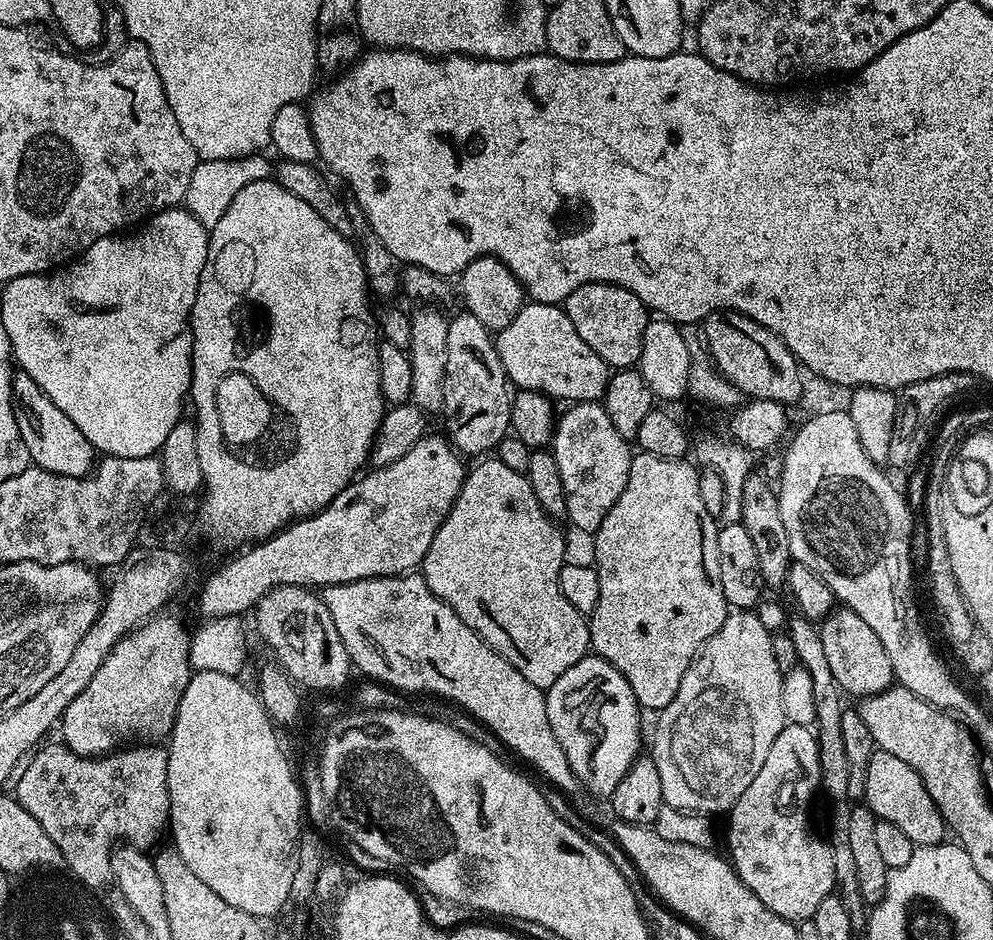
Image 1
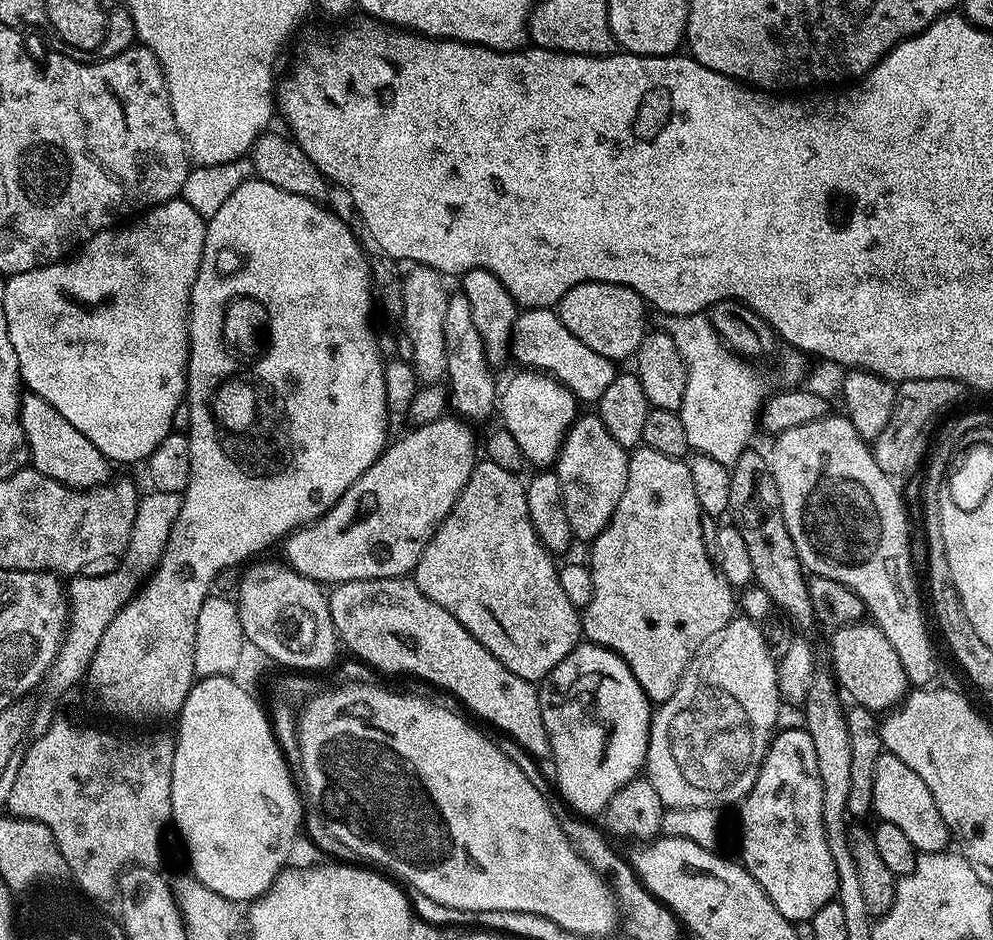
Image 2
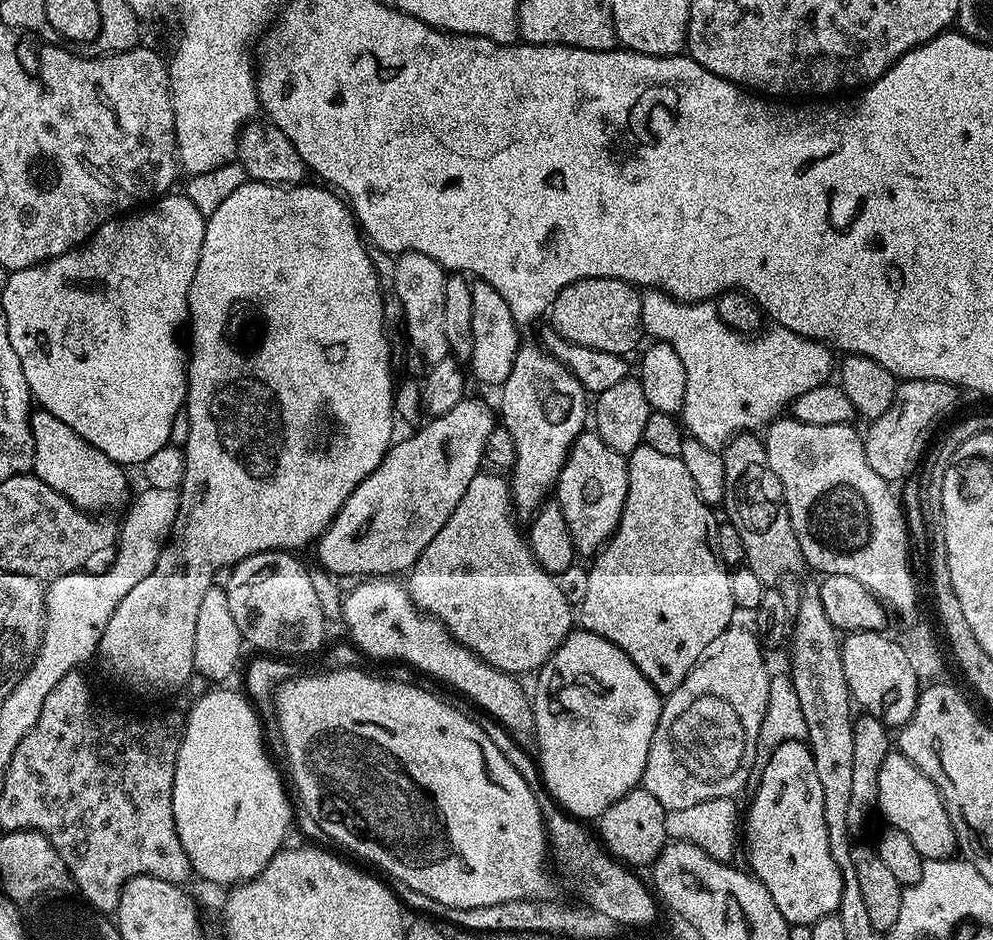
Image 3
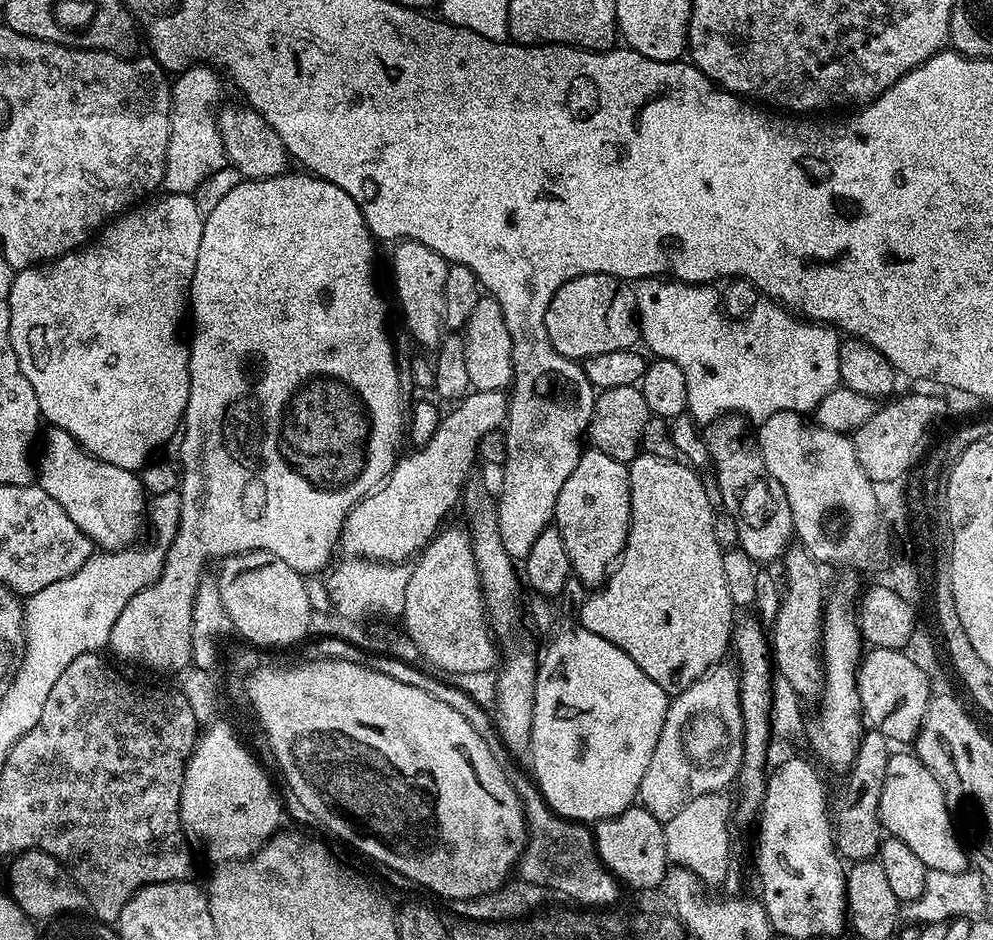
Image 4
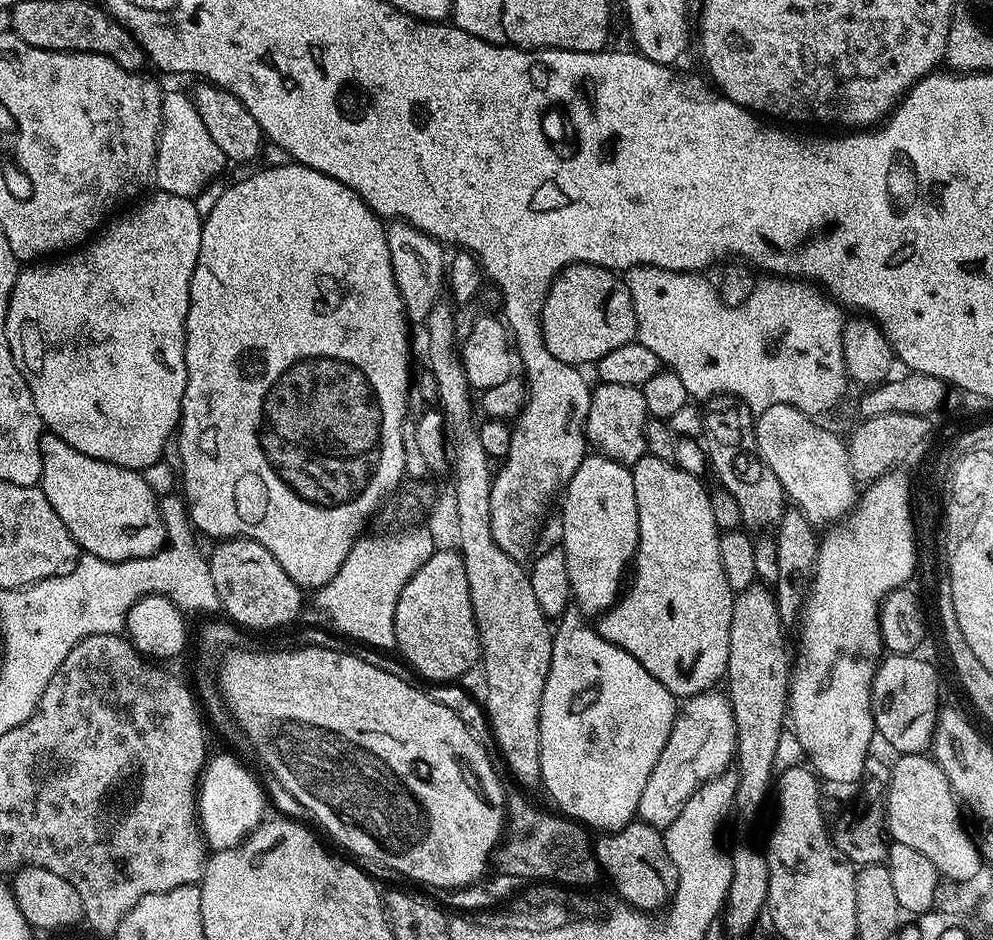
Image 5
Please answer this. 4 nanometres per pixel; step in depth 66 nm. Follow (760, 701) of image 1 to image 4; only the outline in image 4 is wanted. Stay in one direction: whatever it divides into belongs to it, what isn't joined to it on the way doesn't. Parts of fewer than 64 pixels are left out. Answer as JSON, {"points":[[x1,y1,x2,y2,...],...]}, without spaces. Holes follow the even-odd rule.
{"points":[[721,662,709,668,702,678,694,681,683,692,671,697,666,722,662,726,662,734,658,734,658,746,654,746,654,758,650,758,650,766,646,766,646,774,642,778,639,803,654,814,661,822,674,818,685,806,690,806,694,798,711,792,723,792,740,774,744,757,744,723,742,722,742,706,740,705,740,678,735,667,727,668]]}

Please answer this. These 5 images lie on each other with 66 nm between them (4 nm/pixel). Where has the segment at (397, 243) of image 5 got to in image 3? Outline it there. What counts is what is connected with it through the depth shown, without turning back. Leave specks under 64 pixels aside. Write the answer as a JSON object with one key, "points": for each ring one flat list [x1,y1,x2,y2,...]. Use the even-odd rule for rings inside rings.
{"points":[[401,252,395,259,397,269,395,271,394,286,398,298,401,299,402,308,405,310,407,343,413,353,416,351,425,360,425,365,431,366,449,357,450,354,446,334,442,330,442,317,446,310,446,286,444,285,446,269,438,262,434,262,434,258,426,258,426,254,418,254,417,252]]}

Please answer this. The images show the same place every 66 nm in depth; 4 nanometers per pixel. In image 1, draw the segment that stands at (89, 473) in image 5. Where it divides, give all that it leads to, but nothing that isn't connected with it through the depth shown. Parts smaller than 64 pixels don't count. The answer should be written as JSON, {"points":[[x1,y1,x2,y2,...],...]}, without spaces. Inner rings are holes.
{"points":[[17,371,12,377,12,409,14,418,18,422,18,430,22,434,22,442,26,442,26,450,30,450,32,464,37,468,44,468,54,474,63,476,87,476,93,471,98,460,98,453,92,443,46,398,46,394,30,378,30,374]]}

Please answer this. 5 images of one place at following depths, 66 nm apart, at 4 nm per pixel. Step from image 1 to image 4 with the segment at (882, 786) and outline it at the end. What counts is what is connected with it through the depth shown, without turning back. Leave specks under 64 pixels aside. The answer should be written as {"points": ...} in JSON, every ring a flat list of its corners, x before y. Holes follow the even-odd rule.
{"points":[[908,750,893,751,886,765,886,782,880,799,880,822,885,833,906,842,931,871,946,870,952,874,969,871,970,856,956,837,956,828,952,825,953,809,938,778,930,774,919,756,904,751]]}

